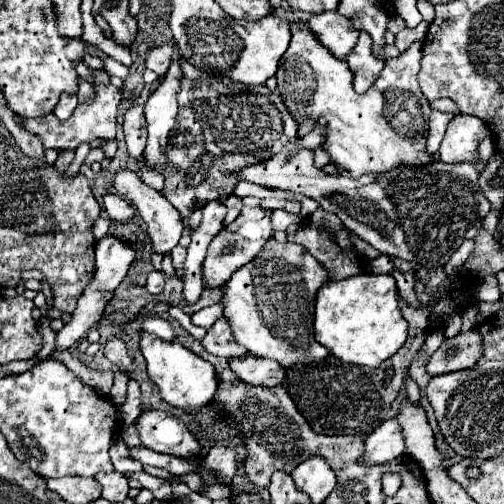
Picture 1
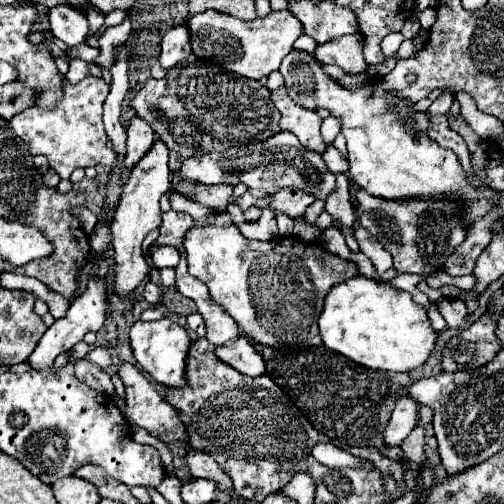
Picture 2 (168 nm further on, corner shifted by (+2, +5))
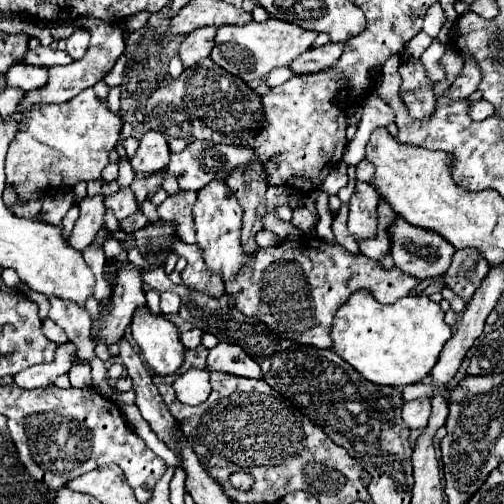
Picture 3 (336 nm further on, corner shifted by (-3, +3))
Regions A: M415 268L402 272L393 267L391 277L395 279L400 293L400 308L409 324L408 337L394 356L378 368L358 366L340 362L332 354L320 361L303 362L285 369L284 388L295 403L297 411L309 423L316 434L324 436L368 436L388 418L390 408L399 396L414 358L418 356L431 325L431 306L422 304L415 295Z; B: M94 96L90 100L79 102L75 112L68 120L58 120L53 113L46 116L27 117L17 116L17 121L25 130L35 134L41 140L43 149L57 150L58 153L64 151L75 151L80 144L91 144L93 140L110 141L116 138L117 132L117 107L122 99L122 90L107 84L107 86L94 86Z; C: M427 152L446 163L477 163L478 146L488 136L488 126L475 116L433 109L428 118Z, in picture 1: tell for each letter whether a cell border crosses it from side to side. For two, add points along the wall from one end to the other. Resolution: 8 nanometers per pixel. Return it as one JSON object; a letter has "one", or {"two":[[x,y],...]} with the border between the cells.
{"A":{"two":[[400,297],[412,307],[424,308],[428,306]]},"B":"one","C":{"two":[[455,114],[446,126],[437,155]]}}

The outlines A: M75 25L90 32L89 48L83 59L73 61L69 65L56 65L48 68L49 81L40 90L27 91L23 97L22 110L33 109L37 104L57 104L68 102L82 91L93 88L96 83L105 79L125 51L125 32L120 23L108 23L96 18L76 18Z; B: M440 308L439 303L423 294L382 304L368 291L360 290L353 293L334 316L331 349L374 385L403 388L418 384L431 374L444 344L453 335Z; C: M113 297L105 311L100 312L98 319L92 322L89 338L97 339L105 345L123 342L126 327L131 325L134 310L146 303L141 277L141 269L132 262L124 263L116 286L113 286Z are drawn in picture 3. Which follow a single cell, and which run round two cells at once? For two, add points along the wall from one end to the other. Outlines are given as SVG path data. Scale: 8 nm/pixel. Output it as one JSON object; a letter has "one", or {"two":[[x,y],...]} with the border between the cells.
{"A":"one","B":"one","C":"one"}

